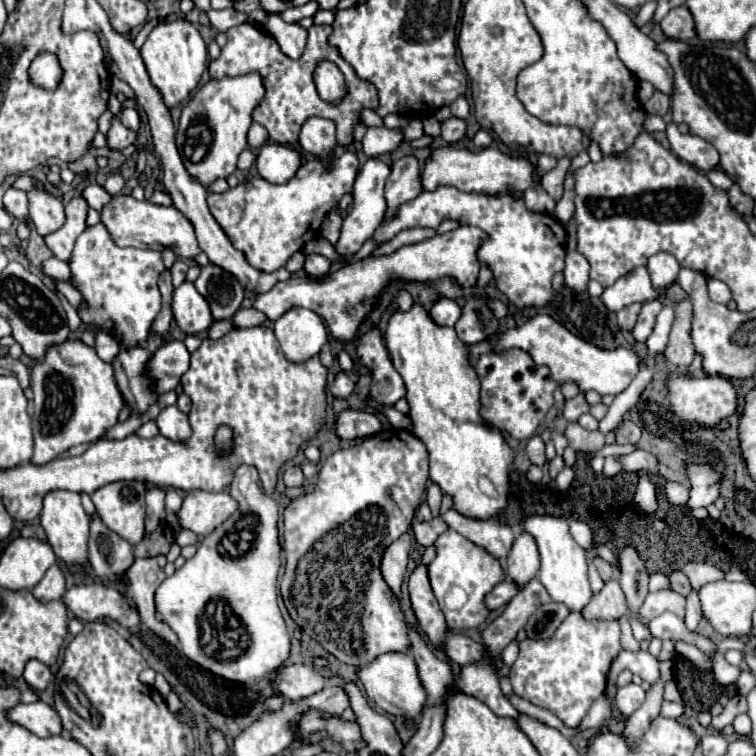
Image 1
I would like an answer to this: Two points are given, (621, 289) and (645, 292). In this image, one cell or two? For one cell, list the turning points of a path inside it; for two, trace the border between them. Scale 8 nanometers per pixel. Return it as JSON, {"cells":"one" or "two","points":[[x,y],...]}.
{"cells":"one","points":[[634,288]]}

